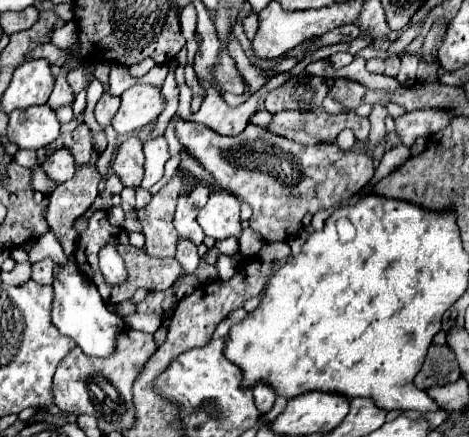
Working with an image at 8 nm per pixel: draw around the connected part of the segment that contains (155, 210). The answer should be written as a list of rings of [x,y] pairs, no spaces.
[[[177,168],[175,176],[153,196],[153,200],[137,210],[137,218],[143,224],[145,250],[157,258],[173,258],[177,252],[179,234],[173,226],[173,214],[181,194],[189,194],[195,188],[195,176],[183,168]]]

